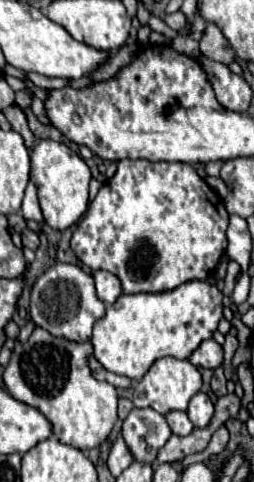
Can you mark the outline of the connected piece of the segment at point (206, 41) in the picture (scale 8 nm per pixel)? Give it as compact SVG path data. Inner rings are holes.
M207 24L203 30L203 36L199 40L199 48L201 54L221 62L221 64L231 64L235 60L235 52L233 48L227 44L227 38L223 36L223 32L219 32L219 28L215 28L215 24Z

